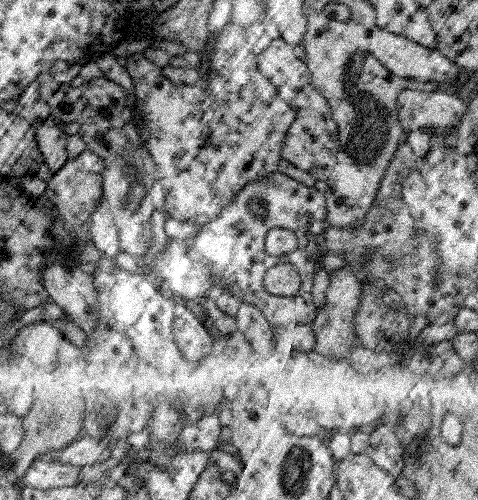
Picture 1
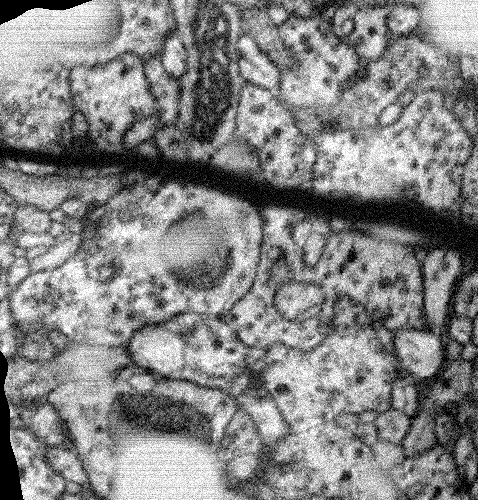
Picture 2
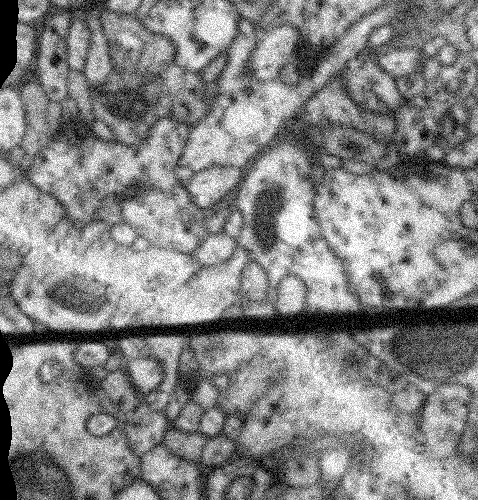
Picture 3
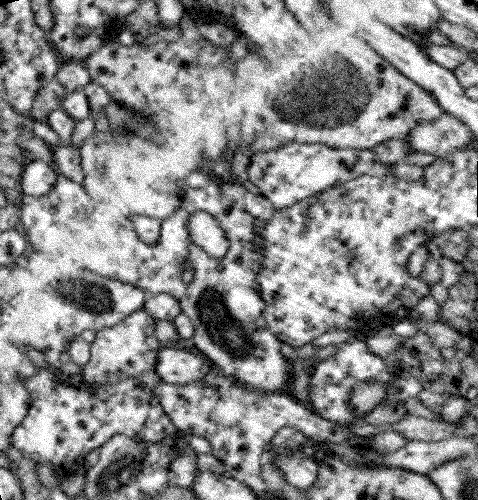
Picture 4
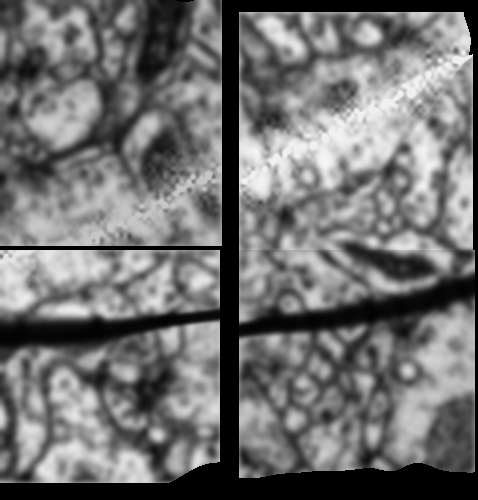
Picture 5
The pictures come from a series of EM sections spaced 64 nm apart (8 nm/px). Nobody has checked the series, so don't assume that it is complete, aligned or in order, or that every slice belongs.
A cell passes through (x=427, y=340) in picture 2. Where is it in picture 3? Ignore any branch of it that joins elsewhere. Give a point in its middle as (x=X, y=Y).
(x=146, y=374)

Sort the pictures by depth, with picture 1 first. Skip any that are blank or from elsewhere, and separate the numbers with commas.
1, 3, 4, 5, 2

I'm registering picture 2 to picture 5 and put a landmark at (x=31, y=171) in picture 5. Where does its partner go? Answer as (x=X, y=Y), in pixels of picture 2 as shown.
(x=121, y=185)

